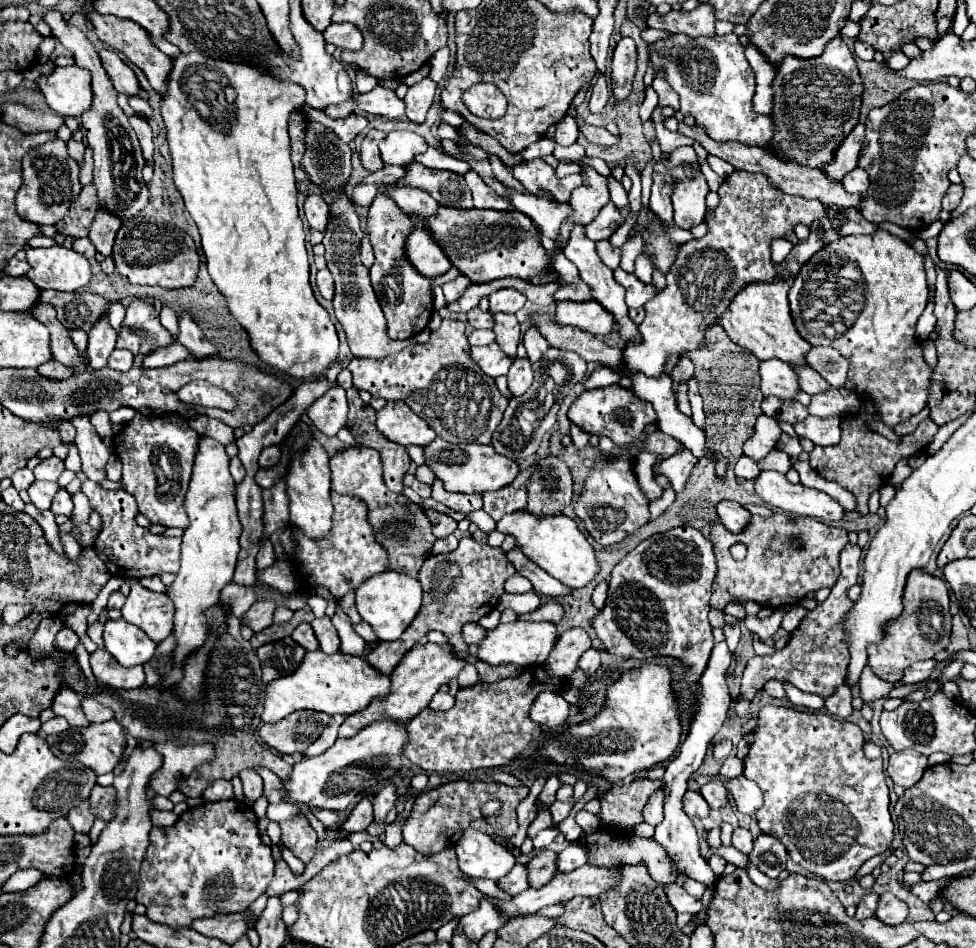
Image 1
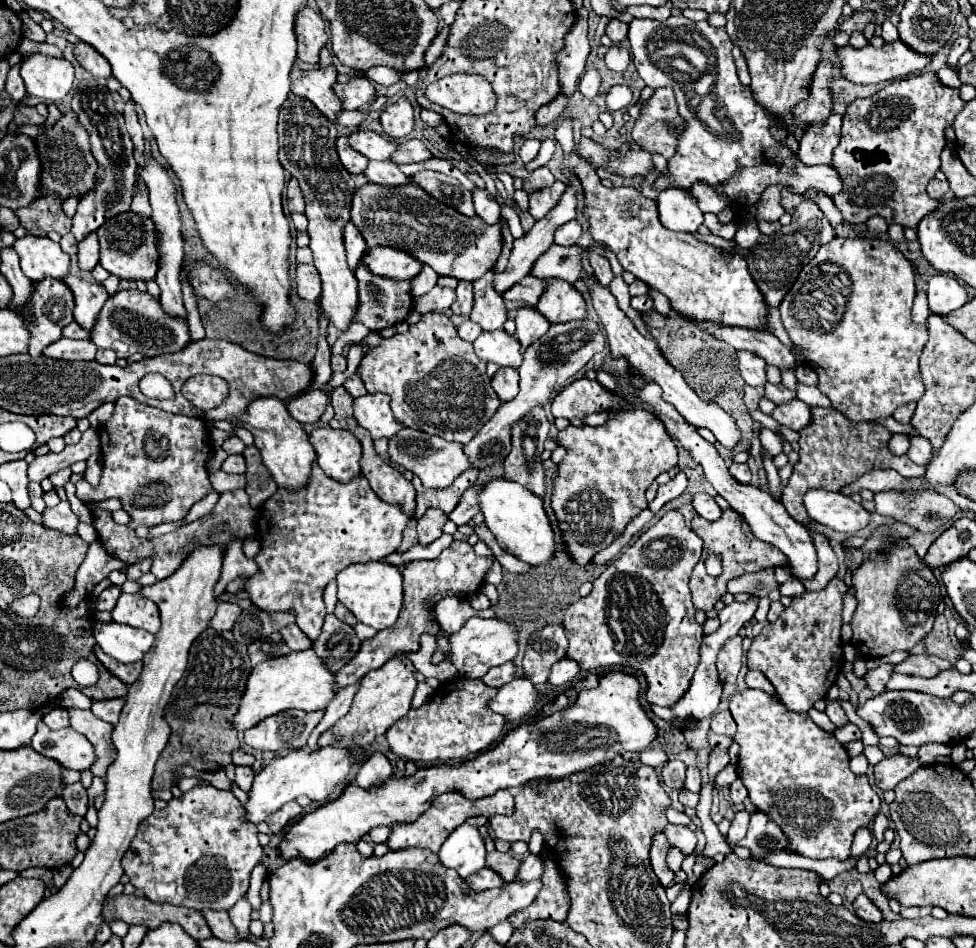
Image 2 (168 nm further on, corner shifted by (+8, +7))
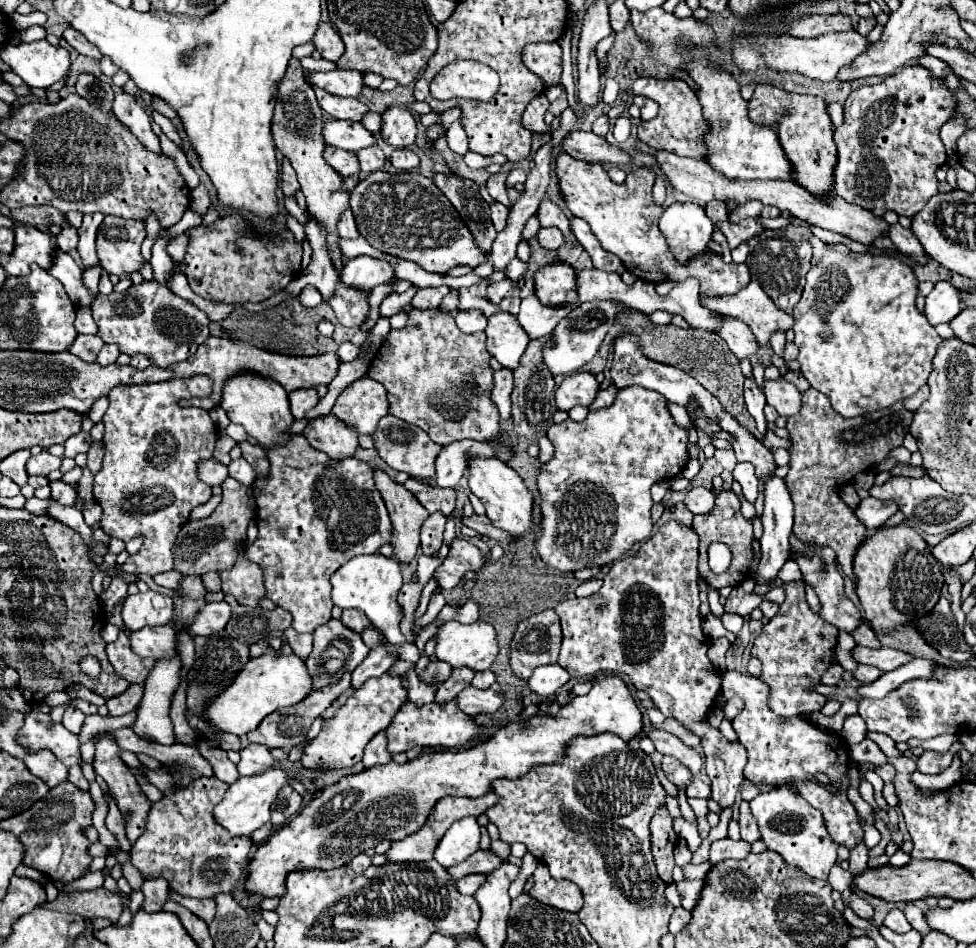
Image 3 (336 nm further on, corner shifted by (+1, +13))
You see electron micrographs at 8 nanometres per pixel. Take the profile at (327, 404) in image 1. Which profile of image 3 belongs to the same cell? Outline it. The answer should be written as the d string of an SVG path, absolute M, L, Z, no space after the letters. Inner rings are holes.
M306 388L306 390L294 390L288 394L290 398L290 410L294 414L294 418L304 418L304 414L308 410L312 410L318 404L318 392L316 388Z

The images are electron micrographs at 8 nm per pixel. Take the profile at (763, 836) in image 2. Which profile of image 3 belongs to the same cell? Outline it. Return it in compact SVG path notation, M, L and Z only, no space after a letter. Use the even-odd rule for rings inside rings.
M790 786L772 788L750 800L750 810L758 822L760 834L768 850L778 852L786 862L804 870L810 878L826 880L832 864L836 862L838 844L834 844L826 832L822 814L814 810L798 792Z

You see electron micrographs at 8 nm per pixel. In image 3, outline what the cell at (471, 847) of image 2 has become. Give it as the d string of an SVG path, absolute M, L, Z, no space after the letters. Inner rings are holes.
M466 816L448 828L444 838L438 842L434 860L450 868L454 864L460 864L472 852L478 850L480 850L480 826L474 816Z

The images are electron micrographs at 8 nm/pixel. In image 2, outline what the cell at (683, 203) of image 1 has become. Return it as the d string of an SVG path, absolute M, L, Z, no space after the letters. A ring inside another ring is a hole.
M667 188L657 198L659 220L665 228L675 232L697 232L703 224L703 212L685 190Z

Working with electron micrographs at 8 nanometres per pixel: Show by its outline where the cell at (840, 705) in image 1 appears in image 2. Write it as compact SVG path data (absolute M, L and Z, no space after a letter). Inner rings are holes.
M827 700L827 710L825 710L825 714L829 716L829 720L837 726L837 728L841 728L841 726L845 726L849 720L847 720L847 714L843 712L843 708L839 706L839 702L831 702L831 700Z

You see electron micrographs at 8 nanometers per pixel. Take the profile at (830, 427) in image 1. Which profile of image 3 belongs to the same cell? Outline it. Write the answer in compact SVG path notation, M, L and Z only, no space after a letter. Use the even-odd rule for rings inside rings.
M778 378L774 382L764 382L766 402L778 410L780 416L796 416L802 408L802 394L794 388L794 384Z

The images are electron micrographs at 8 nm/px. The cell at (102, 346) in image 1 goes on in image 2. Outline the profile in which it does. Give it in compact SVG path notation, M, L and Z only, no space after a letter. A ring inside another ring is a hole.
M71 274L63 276L61 282L65 282L67 288L73 292L73 298L75 298L73 318L75 318L75 322L79 322L85 330L91 330L103 302L109 298L107 290L101 284L87 282L87 280L81 280Z

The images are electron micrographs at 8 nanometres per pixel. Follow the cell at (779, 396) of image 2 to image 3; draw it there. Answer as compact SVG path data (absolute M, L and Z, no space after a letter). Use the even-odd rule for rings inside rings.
M786 372L782 378L784 378L786 382L792 382L800 392L804 392L804 390L810 388L810 384L808 384L808 380L802 376L802 372Z

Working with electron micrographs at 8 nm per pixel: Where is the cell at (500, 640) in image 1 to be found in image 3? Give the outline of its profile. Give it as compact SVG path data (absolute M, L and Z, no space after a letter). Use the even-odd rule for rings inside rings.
M478 620L474 624L446 622L438 630L436 656L450 662L452 668L470 668L474 672L488 670L500 652L500 644L492 624Z

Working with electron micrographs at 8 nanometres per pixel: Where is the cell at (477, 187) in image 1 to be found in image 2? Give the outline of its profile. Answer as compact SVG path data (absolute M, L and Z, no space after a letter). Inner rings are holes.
M477 188L473 192L473 200L475 200L475 212L477 212L479 218L483 218L487 224L497 224L499 222L501 208L487 190Z

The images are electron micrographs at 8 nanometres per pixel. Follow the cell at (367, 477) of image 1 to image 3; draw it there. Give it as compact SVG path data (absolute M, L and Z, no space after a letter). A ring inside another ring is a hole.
M332 414L310 420L304 430L304 436L310 446L326 452L332 460L350 458L360 446L358 432L354 432L354 428L350 428L348 424L342 424L342 420Z

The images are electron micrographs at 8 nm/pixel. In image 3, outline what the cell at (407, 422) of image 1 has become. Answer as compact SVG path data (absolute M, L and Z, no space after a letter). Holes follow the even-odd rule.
M364 376L352 382L336 400L332 414L354 426L358 434L374 434L382 416L390 410L388 392L376 380Z

